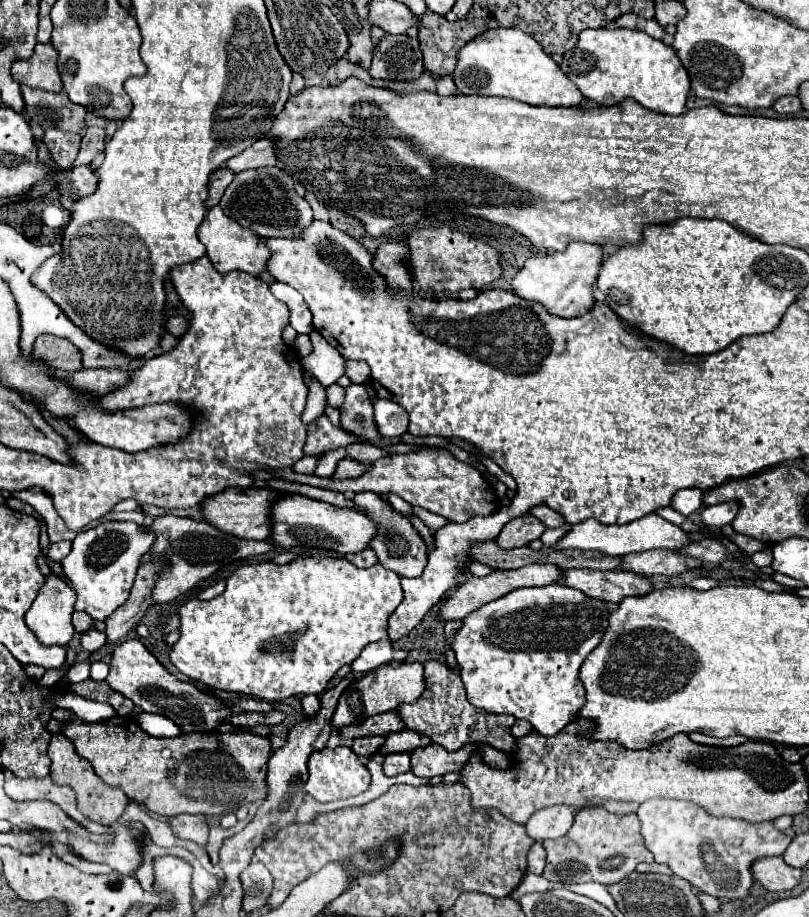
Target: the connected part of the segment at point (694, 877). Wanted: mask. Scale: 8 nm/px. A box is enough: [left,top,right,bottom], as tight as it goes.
[636,799,792,901]

